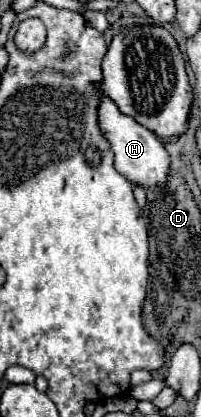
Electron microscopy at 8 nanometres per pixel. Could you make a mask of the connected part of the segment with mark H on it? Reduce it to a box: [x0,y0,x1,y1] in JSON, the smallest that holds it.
[98,97,170,189]

